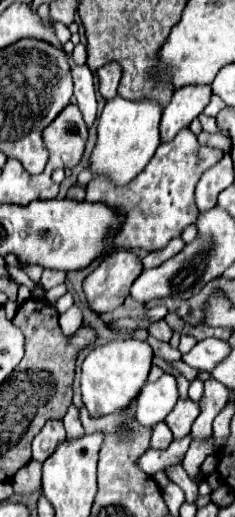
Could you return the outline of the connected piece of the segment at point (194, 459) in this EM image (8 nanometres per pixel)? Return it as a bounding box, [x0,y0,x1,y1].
[182,438,214,480]

